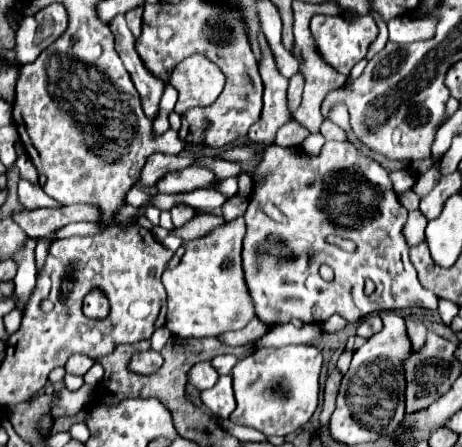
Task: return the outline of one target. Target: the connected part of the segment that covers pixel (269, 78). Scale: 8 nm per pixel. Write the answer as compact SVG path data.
M260 34L258 40L262 48L260 76L264 82L264 106L262 106L260 120L248 130L248 138L250 142L264 144L264 142L274 142L278 128L284 126L288 120L292 120L292 116L286 106L288 80L280 76L280 72L276 70L276 64L274 64L274 58L270 54L264 34Z

